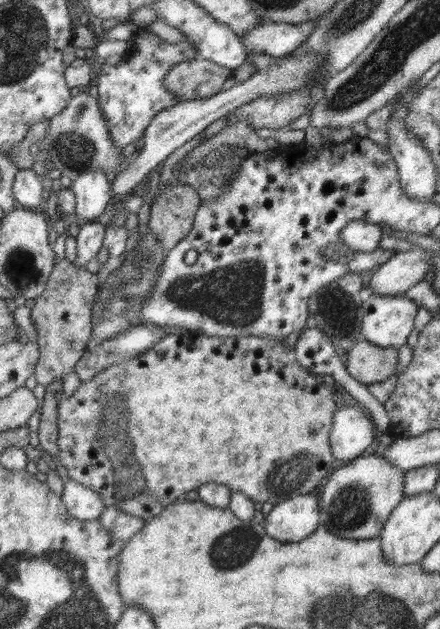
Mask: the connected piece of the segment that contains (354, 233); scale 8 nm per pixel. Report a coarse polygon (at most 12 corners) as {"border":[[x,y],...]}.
{"border":[[350,221],[340,238],[354,251],[379,248],[381,225]]}

